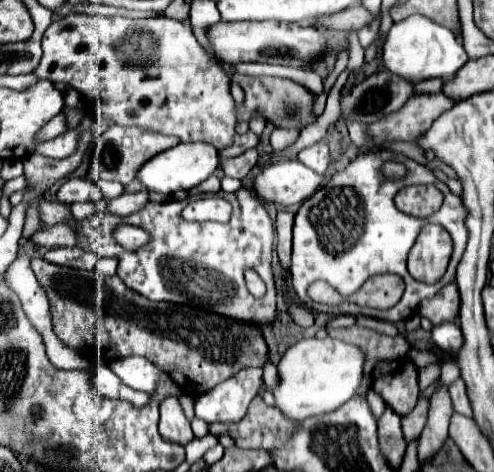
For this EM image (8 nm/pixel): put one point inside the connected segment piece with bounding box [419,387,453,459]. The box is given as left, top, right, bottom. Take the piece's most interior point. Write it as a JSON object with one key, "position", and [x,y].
{"position":[435,432]}

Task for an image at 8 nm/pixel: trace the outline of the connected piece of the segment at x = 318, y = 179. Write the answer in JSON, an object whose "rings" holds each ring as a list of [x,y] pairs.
{"rings":[[[289,159],[263,169],[255,177],[255,191],[271,203],[295,205],[311,197],[325,181],[325,173],[315,173],[297,159]]]}

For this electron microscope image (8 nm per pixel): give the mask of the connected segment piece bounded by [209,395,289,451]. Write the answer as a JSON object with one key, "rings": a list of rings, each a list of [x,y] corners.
{"rings":[[[257,395],[245,419],[237,423],[211,423],[209,433],[211,435],[227,433],[235,439],[237,447],[271,451],[275,449],[275,445],[283,443],[283,437],[287,437],[289,429],[283,413],[277,411],[275,407],[267,407],[261,395]]]}

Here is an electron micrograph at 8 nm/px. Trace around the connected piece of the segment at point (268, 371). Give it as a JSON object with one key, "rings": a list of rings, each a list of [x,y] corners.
{"rings":[[[267,363],[265,369],[263,369],[263,383],[267,387],[267,391],[273,391],[273,387],[276,386],[278,382],[278,372],[276,365],[273,363]]]}

